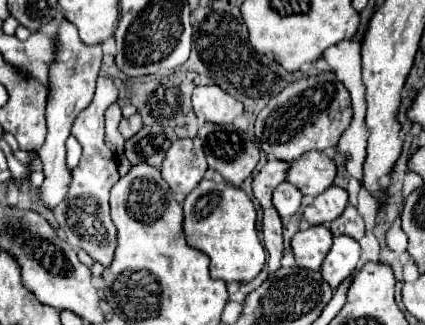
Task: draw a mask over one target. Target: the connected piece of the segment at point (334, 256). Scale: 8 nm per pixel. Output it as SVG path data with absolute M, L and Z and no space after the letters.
M337 236L327 258L321 264L321 274L325 282L331 284L335 290L345 278L349 278L359 262L359 244L349 236Z

